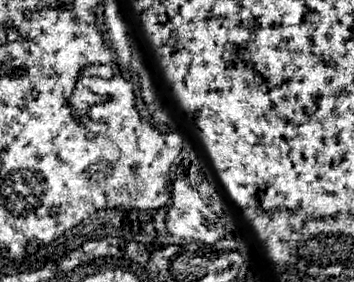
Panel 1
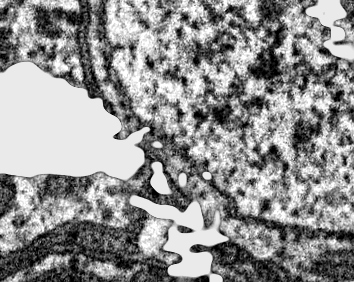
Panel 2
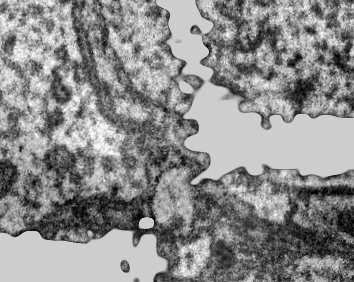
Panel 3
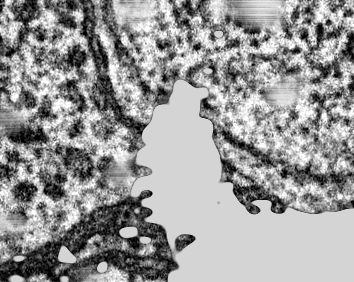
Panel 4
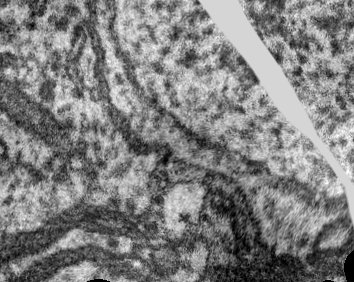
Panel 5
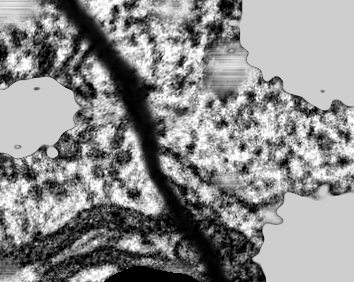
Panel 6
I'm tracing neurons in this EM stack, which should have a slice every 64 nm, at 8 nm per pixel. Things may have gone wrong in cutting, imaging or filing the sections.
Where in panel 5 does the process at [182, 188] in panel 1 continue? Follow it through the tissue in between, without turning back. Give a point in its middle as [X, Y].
[180, 214]

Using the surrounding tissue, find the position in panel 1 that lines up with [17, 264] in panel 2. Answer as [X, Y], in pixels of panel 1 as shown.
[55, 251]

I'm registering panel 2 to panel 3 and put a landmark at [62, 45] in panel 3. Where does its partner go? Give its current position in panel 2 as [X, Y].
[65, 67]

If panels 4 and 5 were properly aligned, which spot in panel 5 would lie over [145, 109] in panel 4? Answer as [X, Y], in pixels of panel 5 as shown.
[137, 113]

